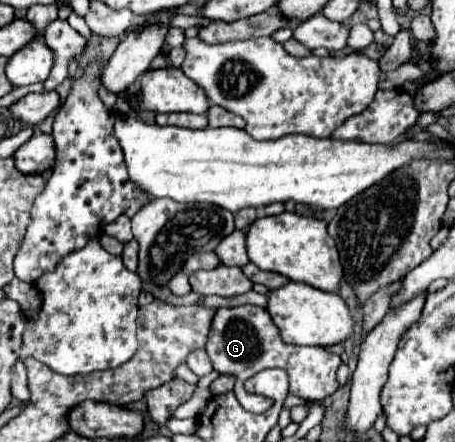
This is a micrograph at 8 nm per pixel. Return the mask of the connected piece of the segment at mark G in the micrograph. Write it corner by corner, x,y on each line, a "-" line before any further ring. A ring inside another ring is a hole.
236,306
236,308
218,308
212,318
212,328
206,342
206,352
214,364
214,370
220,374
232,374
236,376
234,392
238,396
238,402
254,412
262,414
272,406
270,398
260,398
258,394
248,394
244,390
244,382
254,376
260,370
266,368
286,368
290,376
290,394
302,396
308,402
322,400
338,390
336,370
342,364
338,354
332,354
324,348
310,348
310,346
290,346
282,344
278,336
278,328
274,328
274,322
270,320
270,314
266,308
260,306

